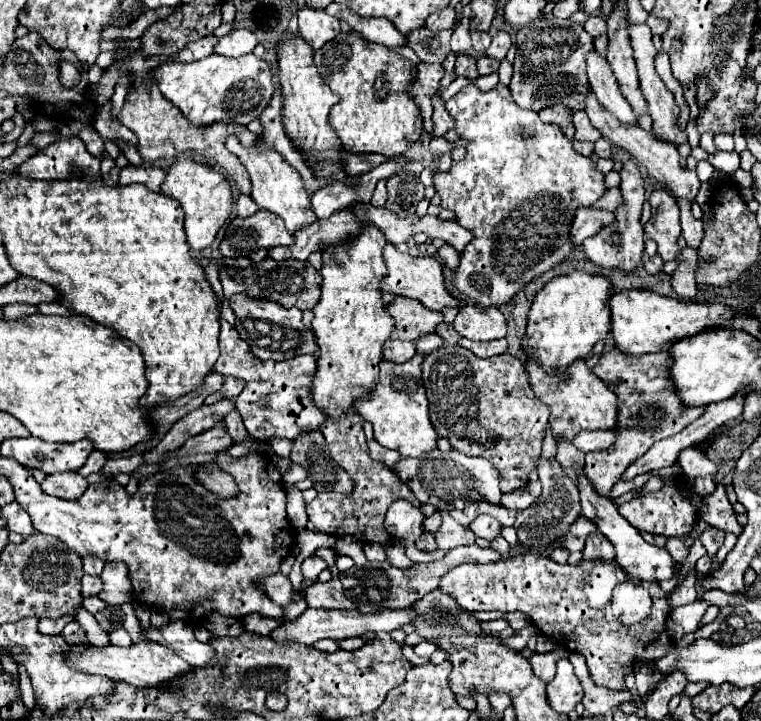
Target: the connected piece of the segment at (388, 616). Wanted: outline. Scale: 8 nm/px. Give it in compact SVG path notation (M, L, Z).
M307 609L305 613L301 613L297 619L293 619L289 625L281 625L279 629L275 629L271 633L271 637L275 641L297 641L303 645L313 645L317 639L329 637L329 639L349 639L349 637L357 637L357 635L365 635L365 633L391 633L393 629L403 627L405 623L411 623L413 619L413 609L403 609L403 611L379 611L379 613L371 613L371 615L361 615L361 613L351 613L351 611L343 611L343 609Z

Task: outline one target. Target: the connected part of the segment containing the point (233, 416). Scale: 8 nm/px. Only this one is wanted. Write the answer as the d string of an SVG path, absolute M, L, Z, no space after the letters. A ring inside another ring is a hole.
M233 409L231 413L227 413L223 417L223 421L225 421L225 429L229 429L229 435L233 437L233 443L241 443L241 441L245 441L245 439L251 437L249 431L245 429L245 425L243 425L241 415L237 413L237 409Z

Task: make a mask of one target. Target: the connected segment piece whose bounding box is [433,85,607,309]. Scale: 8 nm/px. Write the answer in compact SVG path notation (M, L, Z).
M467 85L451 97L445 107L455 119L455 133L459 139L467 141L467 153L465 159L453 161L449 171L435 171L433 187L441 197L441 207L451 209L457 215L457 223L473 233L473 241L465 245L461 253L459 267L453 269L453 287L463 299L473 301L479 309L501 307L531 279L557 267L575 251L569 237L573 213L581 205L593 205L607 191L605 175L589 157L583 157L573 149L573 143L557 125L543 123L537 111L519 109L509 89L503 85L497 85L489 93L475 85Z

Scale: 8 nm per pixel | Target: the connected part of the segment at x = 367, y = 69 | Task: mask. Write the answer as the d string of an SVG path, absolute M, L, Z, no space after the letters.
M351 31L341 33L325 43L323 49L317 49L313 61L317 69L321 69L319 73L325 83L329 83L331 91L341 97L329 113L329 123L345 149L395 157L419 139L423 131L421 111L417 109L413 95L407 93L415 75L407 59L399 57L395 51L391 55L387 47L377 47L377 53L375 49L369 51L367 41Z

